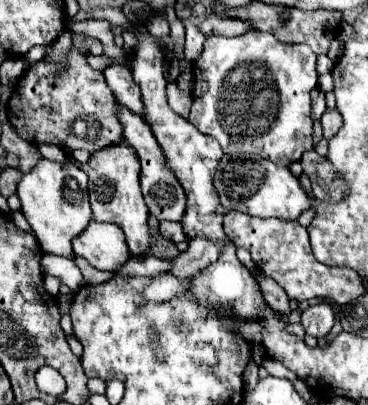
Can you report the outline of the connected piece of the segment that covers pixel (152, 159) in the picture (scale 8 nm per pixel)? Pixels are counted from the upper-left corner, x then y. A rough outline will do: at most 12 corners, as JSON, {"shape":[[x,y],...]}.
{"shape":[[120,110],[150,214],[180,222],[186,194],[150,126]]}

